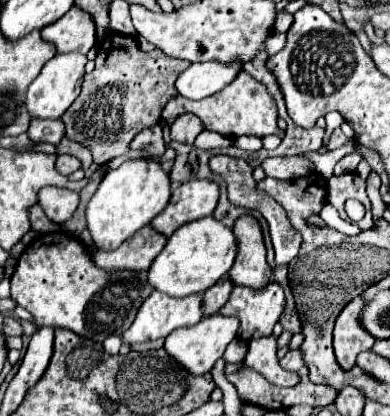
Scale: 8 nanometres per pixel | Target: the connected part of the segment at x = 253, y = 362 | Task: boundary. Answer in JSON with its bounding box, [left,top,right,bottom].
[243,336,299,386]

